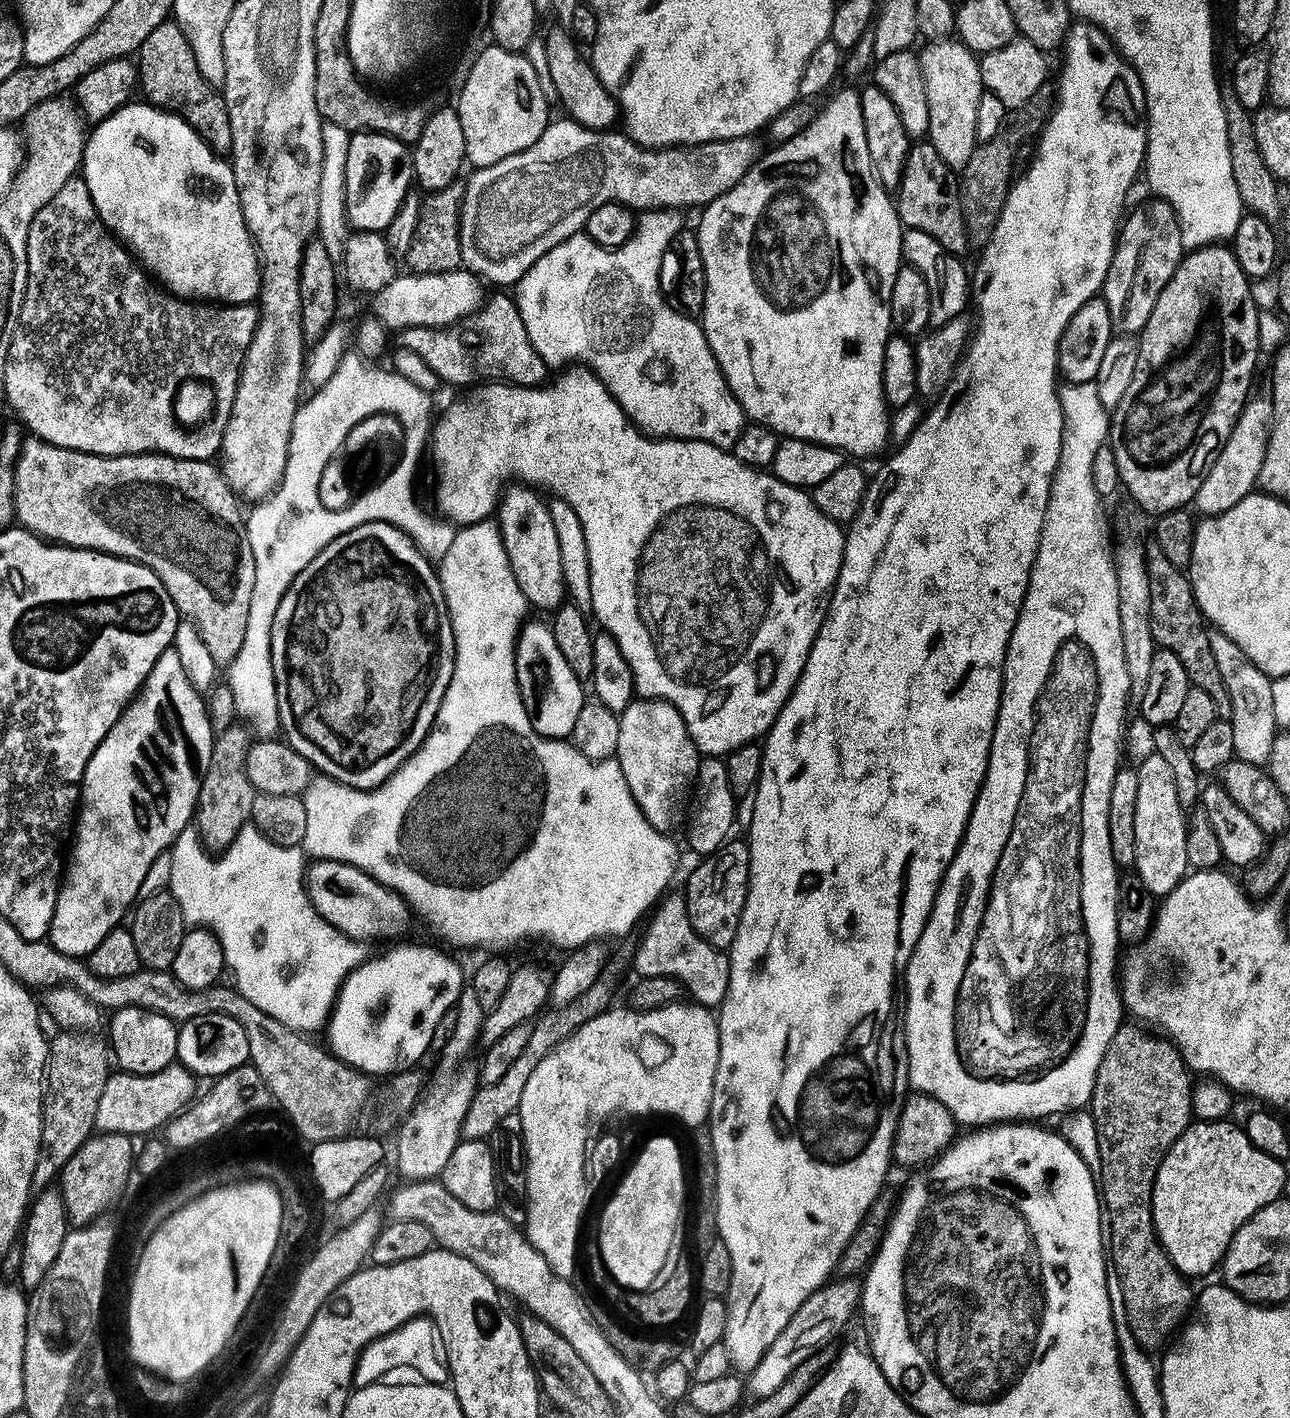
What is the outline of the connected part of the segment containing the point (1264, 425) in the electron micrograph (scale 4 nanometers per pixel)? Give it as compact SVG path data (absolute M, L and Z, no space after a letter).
M1267 395L1249 399L1244 413L1236 424L1230 442L1221 450L1218 462L1210 470L1206 482L1202 482L1202 490L1198 490L1194 508L1204 512L1205 517L1221 516L1223 512L1234 510L1238 502L1257 491L1260 482L1260 471L1268 453L1270 439L1270 421L1274 416L1274 404Z

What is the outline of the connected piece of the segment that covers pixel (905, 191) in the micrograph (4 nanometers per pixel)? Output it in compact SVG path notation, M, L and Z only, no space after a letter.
M931 142L911 145L904 174L900 178L896 209L900 211L900 220L905 229L913 228L930 234L950 254L969 251L968 231L964 229L961 181Z

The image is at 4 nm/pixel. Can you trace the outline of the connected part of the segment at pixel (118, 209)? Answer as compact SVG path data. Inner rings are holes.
M147 102L136 103L129 103L108 120L95 125L96 136L89 135L84 148L82 179L88 183L88 189L94 198L96 208L100 211L104 225L113 233L118 234L119 239L135 253L139 263L149 273L160 272L160 275L173 284L173 287L180 288L181 292L189 295L194 291L196 295L222 297L224 292L232 292L228 284L232 284L232 280L236 280L236 276L244 272L244 248L248 248L249 242L253 240L251 232L248 231L248 224L244 221L244 210L240 205L240 191L236 185L236 176L232 173L231 163L224 162L223 164L219 154L200 137L201 133L193 128L183 116Z

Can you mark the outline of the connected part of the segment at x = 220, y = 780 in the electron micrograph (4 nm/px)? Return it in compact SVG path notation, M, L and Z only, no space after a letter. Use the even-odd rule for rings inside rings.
M240 728L222 733L215 741L212 766L203 775L199 785L198 825L200 836L209 849L225 850L231 847L238 833L252 820L258 793L248 772L249 747L250 739Z

